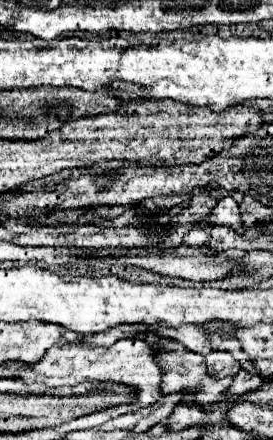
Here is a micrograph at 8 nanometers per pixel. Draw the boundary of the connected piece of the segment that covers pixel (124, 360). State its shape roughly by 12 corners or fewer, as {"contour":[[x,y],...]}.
{"contour":[[146,341],[62,345],[16,373],[24,383],[122,383],[154,401]]}

